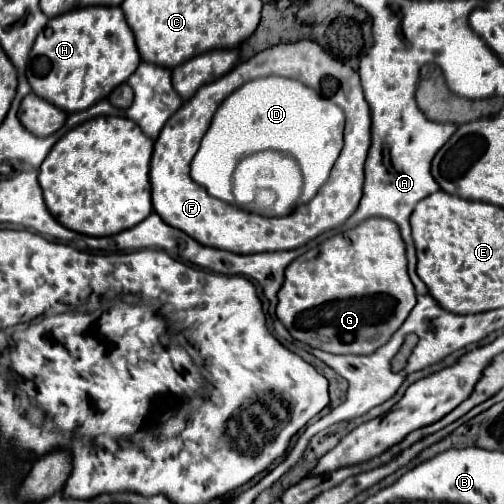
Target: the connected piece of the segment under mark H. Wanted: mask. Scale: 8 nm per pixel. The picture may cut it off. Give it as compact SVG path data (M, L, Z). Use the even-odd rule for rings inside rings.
M82 7L52 17L30 53L26 71L32 91L58 105L66 113L76 113L106 99L114 87L122 85L140 63L134 33L120 7Z

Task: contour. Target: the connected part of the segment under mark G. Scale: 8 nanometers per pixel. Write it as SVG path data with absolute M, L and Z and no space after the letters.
M370 217L346 233L326 239L316 251L306 251L288 265L284 285L278 291L276 315L294 339L314 349L336 355L370 355L394 335L414 305L416 293L408 277L406 247L398 225L384 217Z

